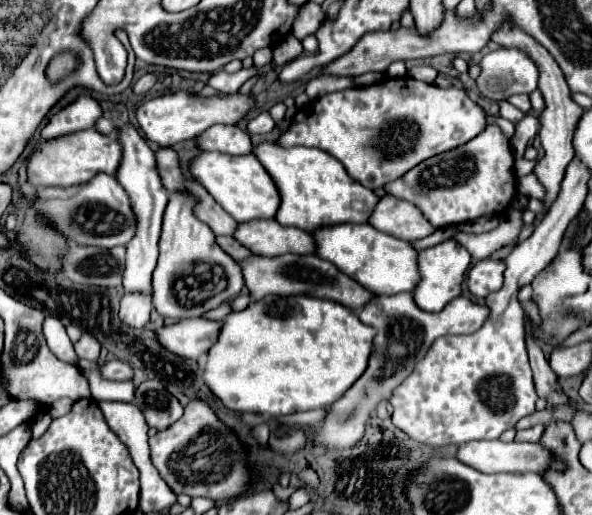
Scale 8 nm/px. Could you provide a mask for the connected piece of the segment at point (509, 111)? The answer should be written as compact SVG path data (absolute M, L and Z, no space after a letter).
M502 100L499 102L500 115L516 124L520 119L525 116L525 113L521 112L519 109L511 105L507 100Z

